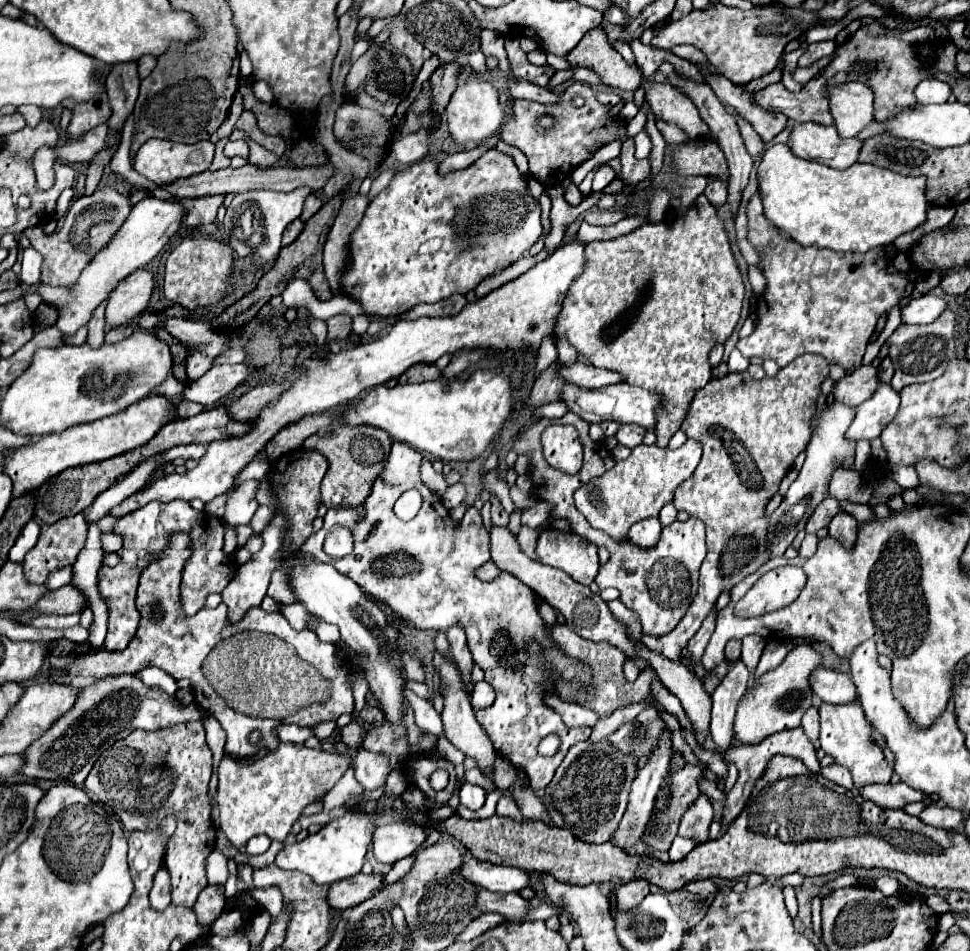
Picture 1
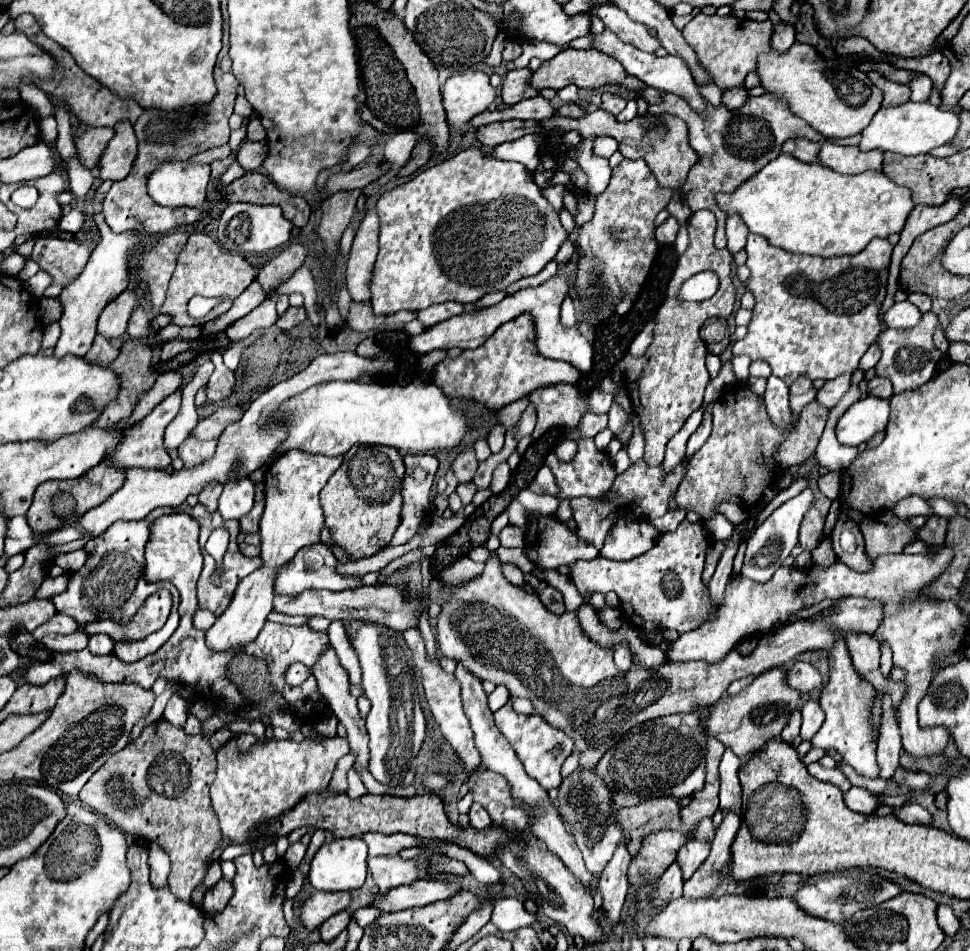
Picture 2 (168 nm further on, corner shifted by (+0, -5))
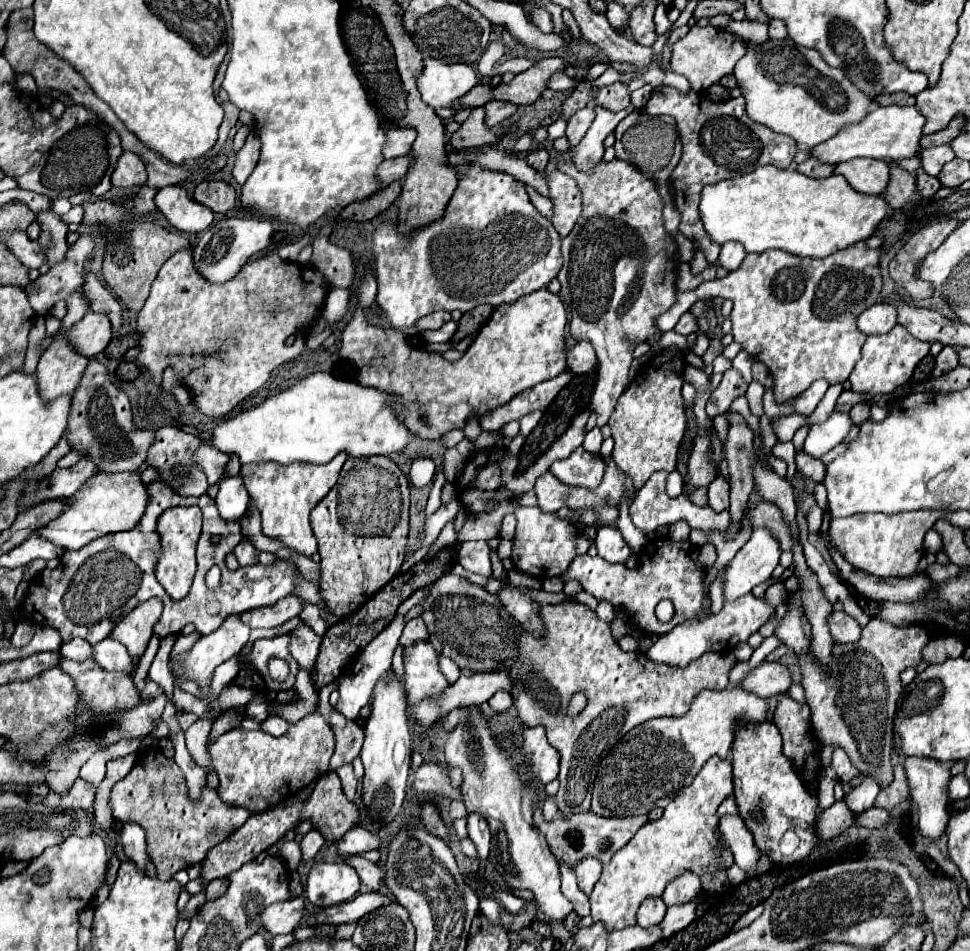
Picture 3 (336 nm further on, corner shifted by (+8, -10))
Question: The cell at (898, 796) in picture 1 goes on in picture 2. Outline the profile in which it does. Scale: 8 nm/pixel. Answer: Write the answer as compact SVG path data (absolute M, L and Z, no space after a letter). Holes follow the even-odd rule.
M851 787L845 793L845 803L849 809L857 813L873 813L879 807L879 795L863 789L863 787Z

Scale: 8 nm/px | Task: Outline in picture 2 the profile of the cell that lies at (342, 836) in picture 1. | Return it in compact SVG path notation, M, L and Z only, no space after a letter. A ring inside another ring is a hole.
M349 837L349 839L333 839L331 843L323 843L321 849L315 853L313 861L311 861L311 871L309 871L309 879L311 885L317 891L353 891L357 887L361 887L365 883L367 875L367 843L361 837Z

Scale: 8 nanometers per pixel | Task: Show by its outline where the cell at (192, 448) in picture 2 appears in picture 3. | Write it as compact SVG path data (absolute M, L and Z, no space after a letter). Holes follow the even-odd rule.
M201 444L199 450L197 450L195 460L205 470L207 480L211 484L217 484L225 474L225 466L229 462L229 456L219 452L219 450L215 450L215 448L211 448L211 446L207 446L207 444Z

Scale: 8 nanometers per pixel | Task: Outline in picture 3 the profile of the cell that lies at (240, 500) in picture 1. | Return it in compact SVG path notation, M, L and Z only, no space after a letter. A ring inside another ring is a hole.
M229 476L219 482L219 492L217 492L217 510L223 520L239 520L249 506L249 494L243 486L243 478Z

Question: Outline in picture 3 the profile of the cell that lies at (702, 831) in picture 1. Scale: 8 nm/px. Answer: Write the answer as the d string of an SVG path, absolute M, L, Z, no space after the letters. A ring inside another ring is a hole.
M687 872L681 874L677 880L671 882L671 886L665 888L663 894L663 902L667 906L675 906L675 904L683 904L683 902L691 902L697 898L697 894L701 892L701 882L695 874Z

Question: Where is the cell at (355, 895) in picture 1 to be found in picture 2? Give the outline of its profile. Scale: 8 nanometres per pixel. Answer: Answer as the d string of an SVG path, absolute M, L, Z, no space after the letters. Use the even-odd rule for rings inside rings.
M311 893L309 899L301 905L301 921L307 929L319 927L331 915L347 909L351 903L351 893Z

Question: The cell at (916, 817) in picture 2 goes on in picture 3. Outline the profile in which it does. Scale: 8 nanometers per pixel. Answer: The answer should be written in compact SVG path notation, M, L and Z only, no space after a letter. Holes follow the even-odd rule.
M875 806L855 816L855 824L857 826L867 826L867 828L879 828L887 822L889 822L889 812L883 810L883 808L875 808Z

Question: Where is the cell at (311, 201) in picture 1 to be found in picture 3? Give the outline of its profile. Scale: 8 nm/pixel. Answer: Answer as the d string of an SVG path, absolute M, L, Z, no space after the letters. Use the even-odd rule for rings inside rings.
M221 180L201 182L193 192L193 200L201 202L203 206L209 206L213 212L219 212L219 214L233 210L239 202L233 186L227 182L221 182Z

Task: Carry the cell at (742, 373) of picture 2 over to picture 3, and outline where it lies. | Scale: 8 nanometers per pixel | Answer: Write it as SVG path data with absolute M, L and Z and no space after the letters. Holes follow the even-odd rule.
M741 350L741 352L735 356L735 360L733 360L733 368L741 372L741 376L743 376L745 382L753 382L753 376L751 376L751 364L753 364L751 356L749 356L747 352L743 352L743 350Z

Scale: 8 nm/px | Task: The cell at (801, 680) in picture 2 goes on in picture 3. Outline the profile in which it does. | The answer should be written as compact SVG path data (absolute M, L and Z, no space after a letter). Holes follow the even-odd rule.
M761 662L747 678L743 678L741 688L749 690L759 698L769 698L777 694L785 694L791 686L789 670L779 662Z

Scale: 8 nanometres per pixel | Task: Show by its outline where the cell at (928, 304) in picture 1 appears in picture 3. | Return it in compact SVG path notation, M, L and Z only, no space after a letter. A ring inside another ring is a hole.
M881 302L867 308L867 310L863 310L863 314L859 314L859 318L857 318L857 328L867 336L885 334L895 324L897 324L895 308L887 306L887 304L881 304Z

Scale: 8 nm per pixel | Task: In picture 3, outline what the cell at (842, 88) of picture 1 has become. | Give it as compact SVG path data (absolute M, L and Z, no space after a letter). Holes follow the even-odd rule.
M789 38L763 44L747 42L745 56L735 64L733 76L743 92L747 116L777 134L791 136L805 148L813 148L843 126L863 120L871 102L863 92L855 90L841 70L829 66L817 50L797 46Z

